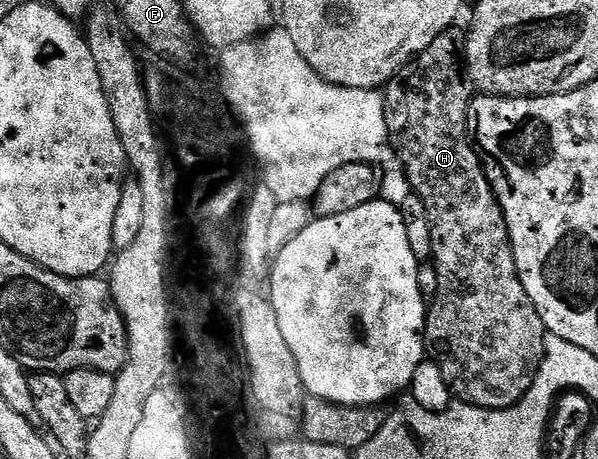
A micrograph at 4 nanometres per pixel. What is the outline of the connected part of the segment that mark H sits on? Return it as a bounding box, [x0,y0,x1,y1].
[383,27,545,409]

